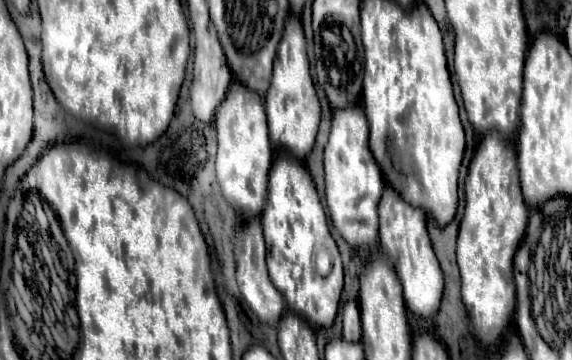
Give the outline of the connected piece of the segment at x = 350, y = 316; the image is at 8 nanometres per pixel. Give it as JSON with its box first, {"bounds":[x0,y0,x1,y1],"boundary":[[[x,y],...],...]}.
{"bounds":[343,302,361,342],"boundary":[[[349,302],[343,308],[343,338],[349,342],[361,340],[361,316],[357,302]]]}

